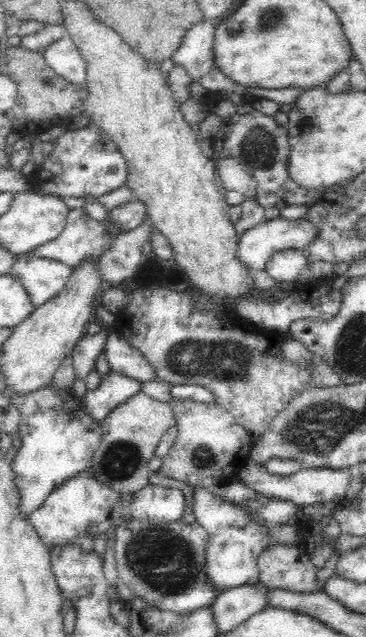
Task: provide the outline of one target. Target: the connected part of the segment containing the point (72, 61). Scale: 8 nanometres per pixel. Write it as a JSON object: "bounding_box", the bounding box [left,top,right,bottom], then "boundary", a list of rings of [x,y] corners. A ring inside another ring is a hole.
{"bounding_box":[42,34,85,86],"boundary":[[[64,34],[51,42],[42,54],[47,66],[57,75],[71,83],[85,86],[85,61],[81,59],[81,52],[68,35]]]}

